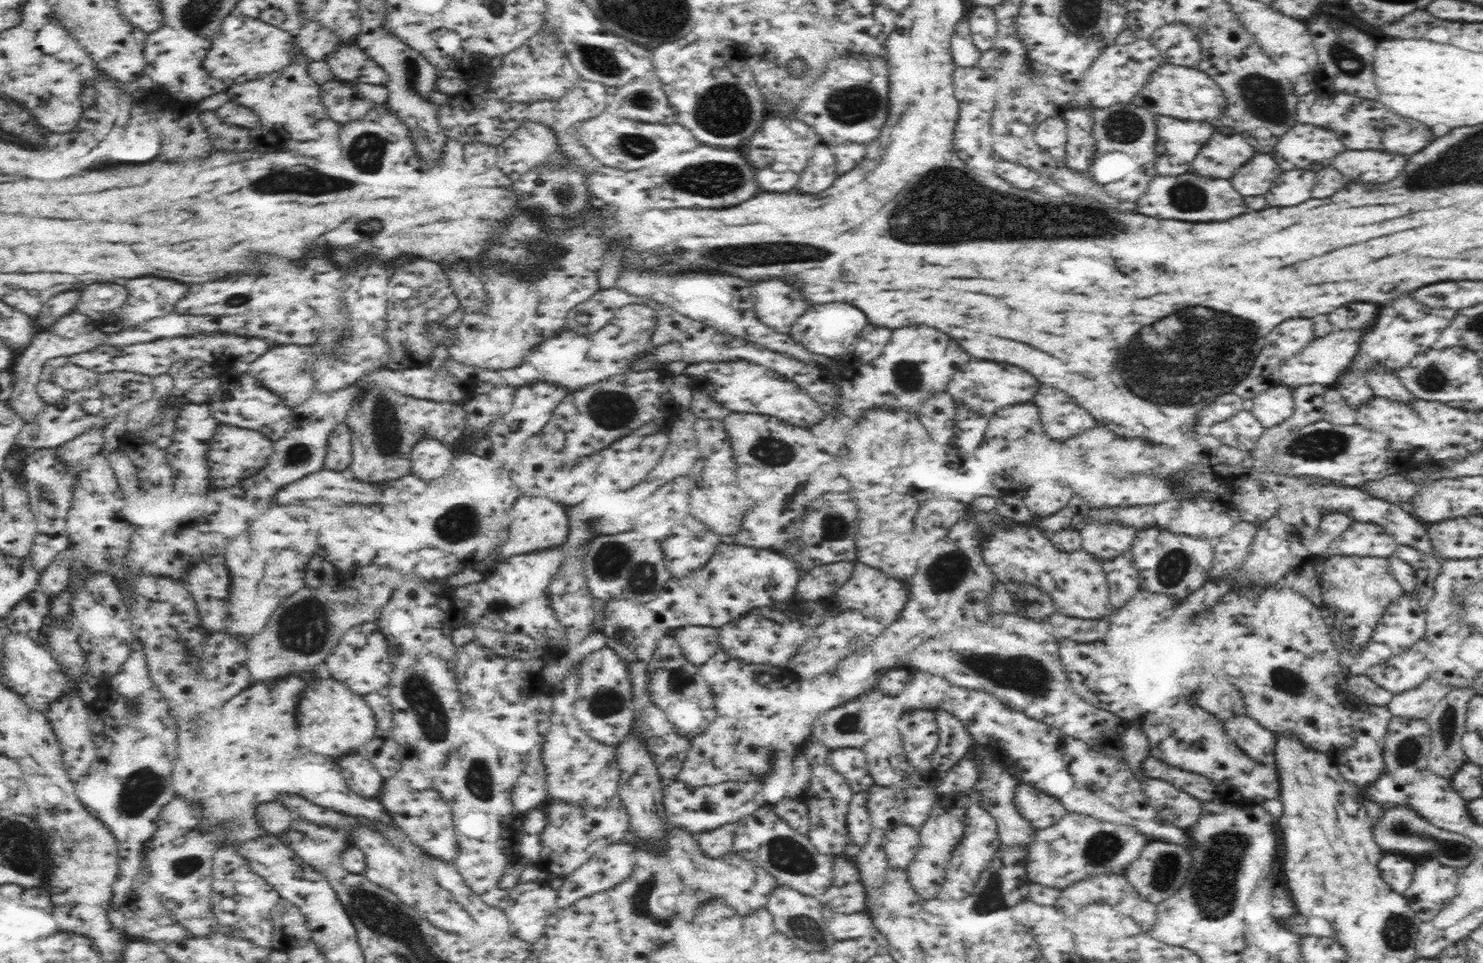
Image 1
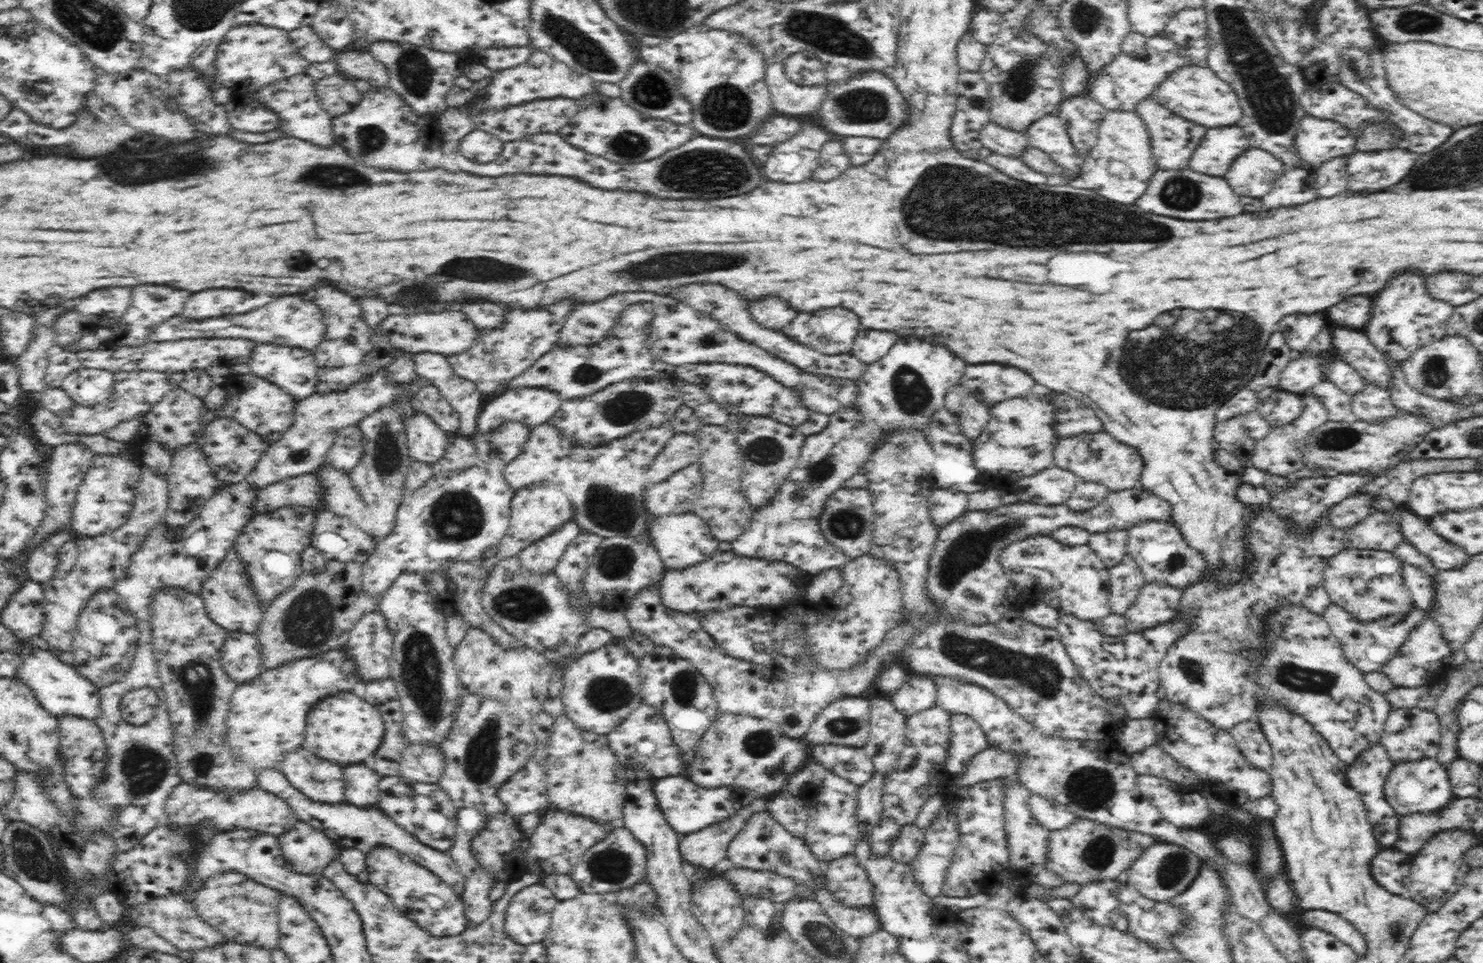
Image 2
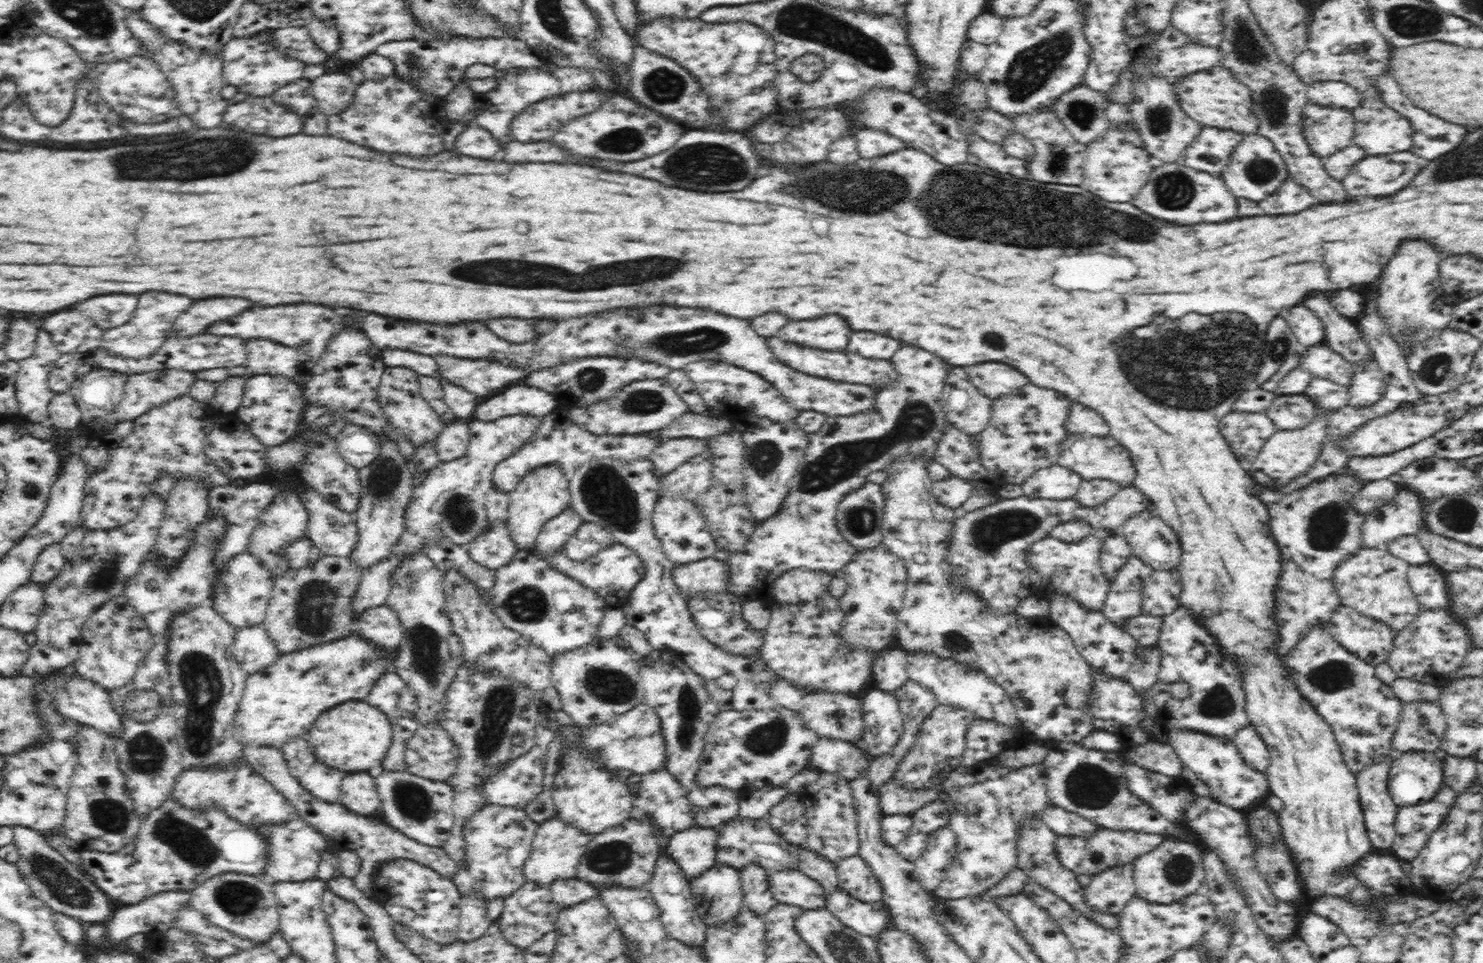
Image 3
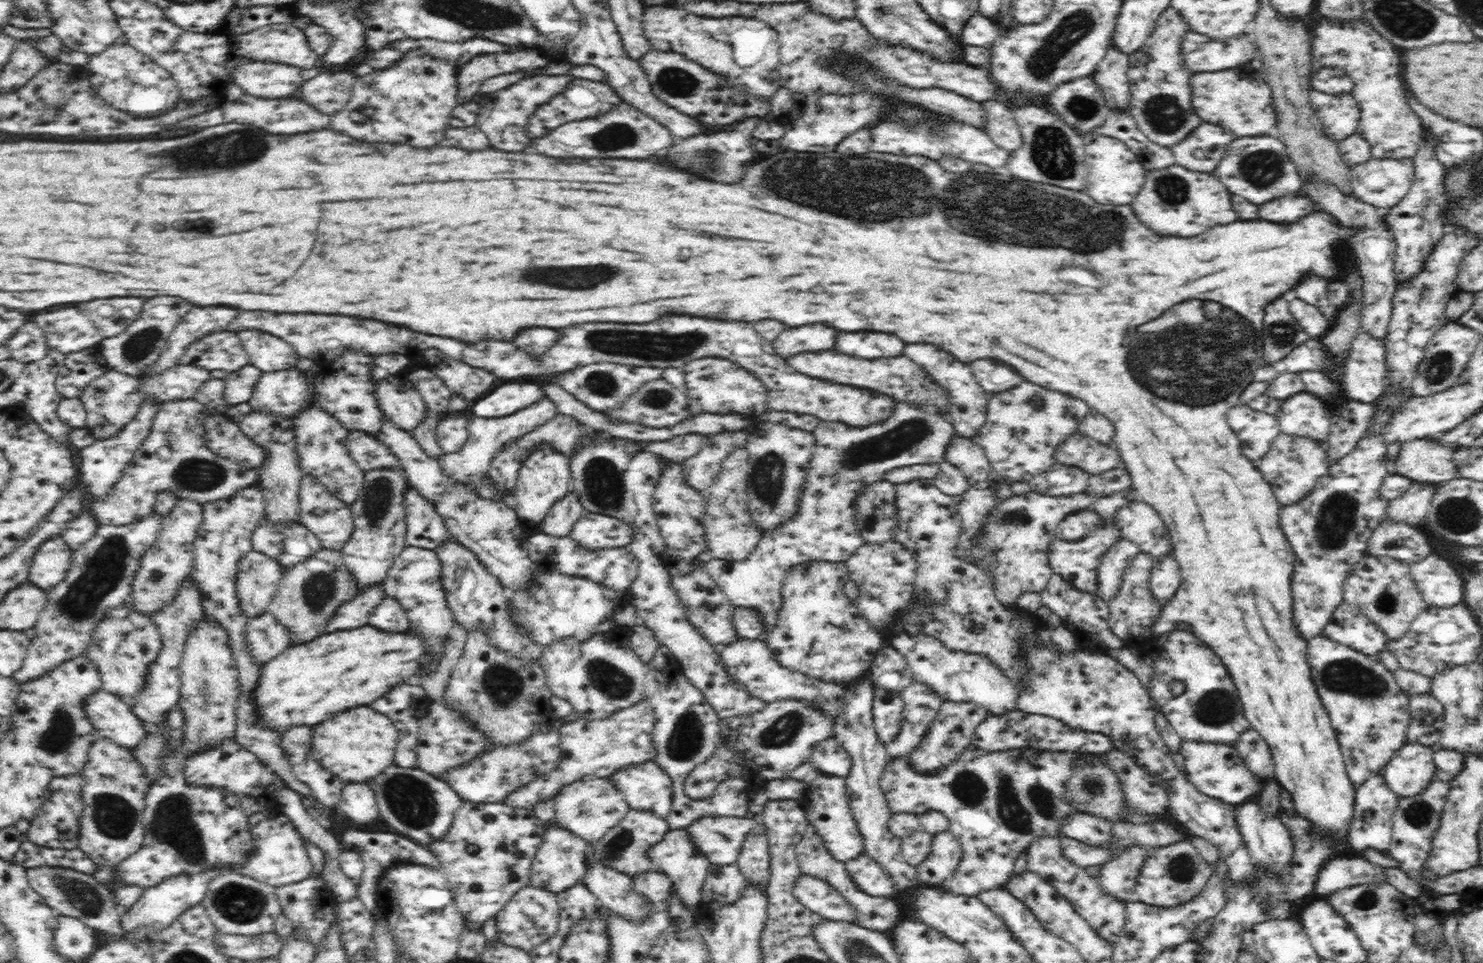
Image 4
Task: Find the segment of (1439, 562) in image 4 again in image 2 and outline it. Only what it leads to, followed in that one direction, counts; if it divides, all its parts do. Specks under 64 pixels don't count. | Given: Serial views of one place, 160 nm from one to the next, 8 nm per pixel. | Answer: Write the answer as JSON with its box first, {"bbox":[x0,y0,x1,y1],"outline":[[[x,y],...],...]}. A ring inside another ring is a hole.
{"bbox":[1401,564,1435,610],"outline":[[[1403,564],[1401,573],[1405,585],[1410,590],[1410,600],[1414,601],[1416,606],[1420,606],[1422,610],[1432,608],[1435,601],[1435,584],[1434,580],[1432,580],[1432,574],[1428,576],[1422,570],[1418,570],[1416,566],[1409,564]]]}

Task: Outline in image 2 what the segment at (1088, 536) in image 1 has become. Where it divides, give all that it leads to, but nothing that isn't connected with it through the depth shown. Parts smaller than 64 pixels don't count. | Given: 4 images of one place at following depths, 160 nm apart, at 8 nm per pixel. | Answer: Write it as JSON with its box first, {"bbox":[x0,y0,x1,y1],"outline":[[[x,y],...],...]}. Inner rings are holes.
{"bbox":[1088,529,1127,569],"outline":[[[1127,529],[1116,530],[1116,532],[1092,533],[1090,540],[1088,540],[1088,546],[1096,550],[1108,569],[1118,564],[1127,554],[1127,544]]]}

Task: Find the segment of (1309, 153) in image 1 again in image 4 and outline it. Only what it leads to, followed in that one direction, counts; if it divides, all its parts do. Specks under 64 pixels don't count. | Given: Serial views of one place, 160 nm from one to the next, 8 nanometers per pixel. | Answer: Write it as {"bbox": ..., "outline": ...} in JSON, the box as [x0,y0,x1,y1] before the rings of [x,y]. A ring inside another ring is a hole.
{"bbox":[1309,90,1360,143],"outline":[[[1311,90],[1309,103],[1330,140],[1338,143],[1354,134],[1360,122],[1360,107],[1352,94],[1326,94]]]}

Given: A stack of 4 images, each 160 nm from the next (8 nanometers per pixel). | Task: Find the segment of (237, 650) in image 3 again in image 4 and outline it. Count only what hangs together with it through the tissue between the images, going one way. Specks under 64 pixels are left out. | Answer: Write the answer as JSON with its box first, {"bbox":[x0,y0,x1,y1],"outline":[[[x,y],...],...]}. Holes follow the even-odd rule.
{"bbox":[245,612,292,665],"outline":[[[268,612],[248,619],[245,639],[251,657],[262,665],[292,645],[288,629]]]}

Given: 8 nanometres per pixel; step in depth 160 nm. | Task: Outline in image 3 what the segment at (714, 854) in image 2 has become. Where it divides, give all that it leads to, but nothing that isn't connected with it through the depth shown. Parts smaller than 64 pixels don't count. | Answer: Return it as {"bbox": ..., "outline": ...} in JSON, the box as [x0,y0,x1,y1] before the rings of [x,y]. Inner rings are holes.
{"bbox":[664,785,789,880],"outline":[[[786,785],[783,786],[764,786],[754,790],[745,799],[739,802],[737,818],[748,818],[758,820],[766,818],[769,810],[778,804],[789,792]],[[693,827],[684,831],[671,832],[664,853],[684,871],[691,880],[712,868],[716,860],[716,838],[719,827]]]}

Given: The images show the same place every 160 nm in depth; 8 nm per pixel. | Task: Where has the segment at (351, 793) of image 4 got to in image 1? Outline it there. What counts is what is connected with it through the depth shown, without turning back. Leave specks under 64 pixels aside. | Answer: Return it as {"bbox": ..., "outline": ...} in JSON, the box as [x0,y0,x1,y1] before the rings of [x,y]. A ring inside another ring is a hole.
{"bbox":[336,751,384,798],"outline":[[[362,751],[350,752],[348,755],[336,758],[338,766],[356,794],[372,798],[378,796],[384,786],[383,776],[365,758]]]}

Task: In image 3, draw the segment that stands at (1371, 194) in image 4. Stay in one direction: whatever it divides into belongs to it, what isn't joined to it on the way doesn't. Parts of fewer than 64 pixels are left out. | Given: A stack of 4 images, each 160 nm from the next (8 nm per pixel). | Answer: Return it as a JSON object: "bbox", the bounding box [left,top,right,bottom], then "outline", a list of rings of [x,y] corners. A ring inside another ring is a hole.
{"bbox":[1344,151,1426,196],"outline":[[[1402,151],[1387,155],[1364,157],[1358,161],[1348,178],[1344,178],[1344,190],[1348,190],[1350,196],[1390,196],[1404,186],[1410,184],[1410,180],[1418,174],[1418,170],[1426,164],[1426,159],[1420,158],[1410,151]]]}

